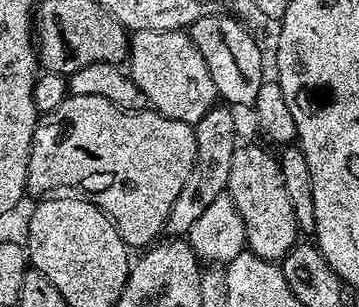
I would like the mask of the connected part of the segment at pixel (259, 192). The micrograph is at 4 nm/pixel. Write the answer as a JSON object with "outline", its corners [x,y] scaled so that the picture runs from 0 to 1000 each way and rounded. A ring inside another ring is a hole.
{"outline":[[[660,472],[630,629],[674,704],[688,811],[721,840],[788,847],[797,821],[808,821],[808,808],[830,785],[830,684],[808,664],[808,638],[797,638],[797,599],[786,586],[777,524],[760,505],[755,515],[724,476]]]}

